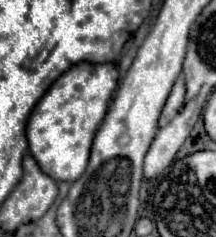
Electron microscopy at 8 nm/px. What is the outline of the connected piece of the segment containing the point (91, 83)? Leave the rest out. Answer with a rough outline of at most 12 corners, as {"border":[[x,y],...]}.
{"border":[[80,63],[30,113],[28,151],[54,181],[86,171],[118,69]]}

